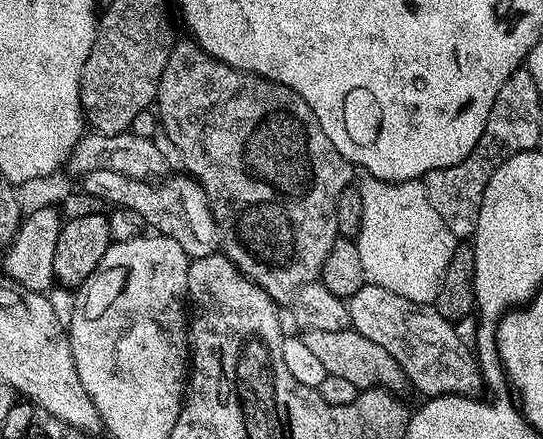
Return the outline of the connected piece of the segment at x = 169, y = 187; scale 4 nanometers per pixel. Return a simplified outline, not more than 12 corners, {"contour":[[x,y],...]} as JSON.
{"contour":[[112,169],[82,192],[137,211],[188,258],[216,252],[205,191],[190,175],[162,183]]}

